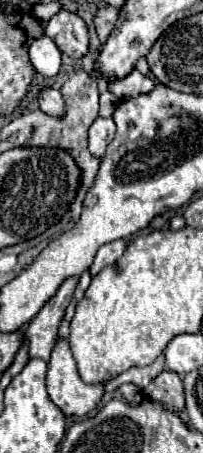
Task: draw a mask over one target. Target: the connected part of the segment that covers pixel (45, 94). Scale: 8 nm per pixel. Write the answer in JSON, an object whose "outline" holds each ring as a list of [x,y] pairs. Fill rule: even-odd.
{"outline":[[[45,88],[39,94],[39,108],[53,118],[65,116],[65,100],[63,100],[61,92],[55,88]]]}

